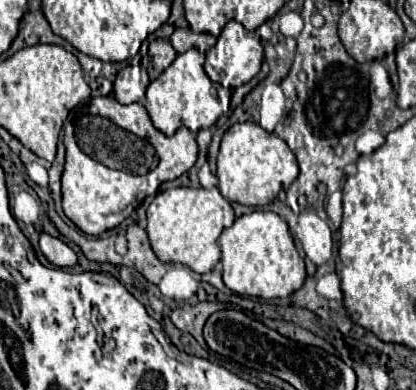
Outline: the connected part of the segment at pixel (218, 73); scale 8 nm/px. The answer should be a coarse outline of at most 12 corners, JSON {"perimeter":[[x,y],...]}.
{"perimeter":[[229,20],[205,72],[239,88],[261,70],[261,40]]}

